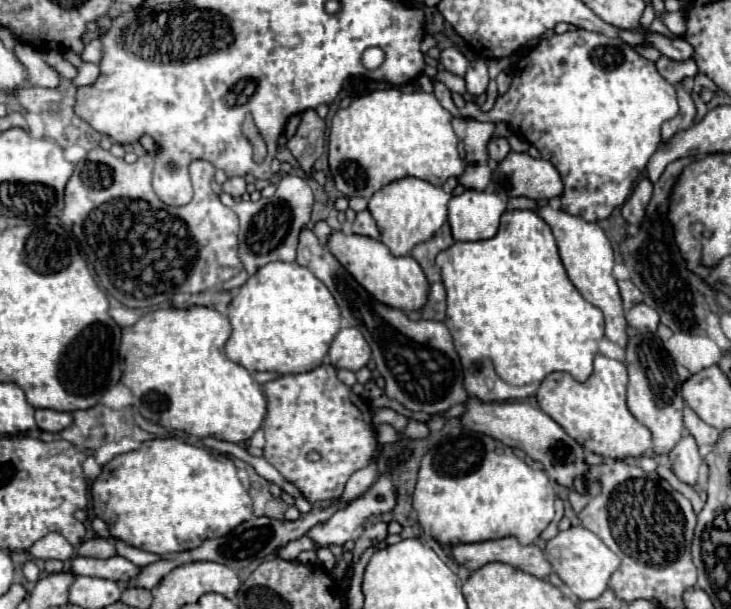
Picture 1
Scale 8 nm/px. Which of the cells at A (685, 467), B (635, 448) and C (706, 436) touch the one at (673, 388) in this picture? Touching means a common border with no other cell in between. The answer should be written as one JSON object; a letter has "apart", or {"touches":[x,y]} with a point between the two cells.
{"A":{"touches":[674,444]},"B":{"touches":[632,413]},"C":{"touches":[683,418]}}

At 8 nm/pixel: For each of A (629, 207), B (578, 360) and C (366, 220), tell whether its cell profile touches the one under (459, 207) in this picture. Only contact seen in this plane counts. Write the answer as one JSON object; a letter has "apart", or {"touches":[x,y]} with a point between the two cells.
{"A":"apart","B":{"touches":[489,237]},"C":"apart"}

